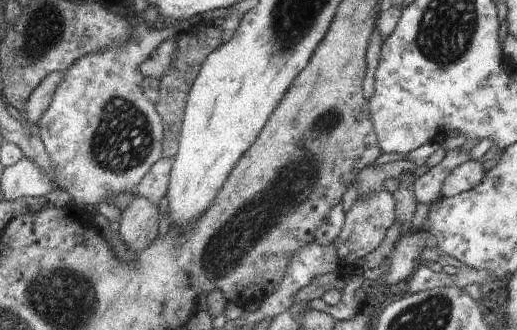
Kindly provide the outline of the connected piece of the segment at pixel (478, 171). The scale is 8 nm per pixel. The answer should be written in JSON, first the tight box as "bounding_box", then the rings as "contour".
{"bounding_box":[442,159,485,197],"contour":[[[472,159],[454,167],[443,180],[442,197],[453,196],[473,188],[485,174],[481,163],[478,159]]]}

